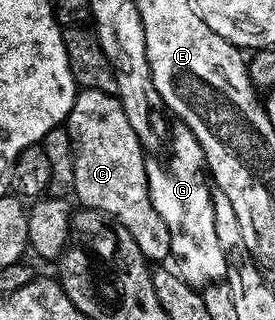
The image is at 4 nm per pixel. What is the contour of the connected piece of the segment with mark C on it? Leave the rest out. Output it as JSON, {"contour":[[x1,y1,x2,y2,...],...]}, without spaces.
{"contour":[[84,88,75,97,75,105,67,115,65,127,71,139,75,155,74,195,79,195,79,204,95,208,113,217,129,234,141,250,144,260,163,262,171,256,169,230,153,210,149,198,147,162,141,142,129,124,118,95,103,92,100,88]]}

